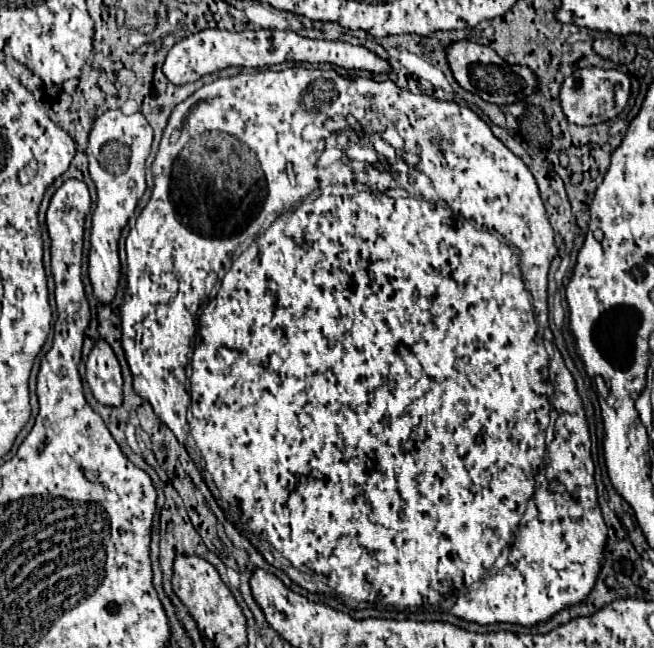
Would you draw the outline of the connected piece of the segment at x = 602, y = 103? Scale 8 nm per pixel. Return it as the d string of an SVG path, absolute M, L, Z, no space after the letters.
M578 69L572 77L564 79L560 87L560 107L570 123L576 125L598 125L616 117L628 103L630 79L617 69Z

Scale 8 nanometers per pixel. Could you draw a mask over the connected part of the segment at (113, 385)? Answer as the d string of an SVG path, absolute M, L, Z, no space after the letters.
M96 341L86 361L86 381L94 397L104 403L118 407L122 403L122 375L118 359L106 341Z

